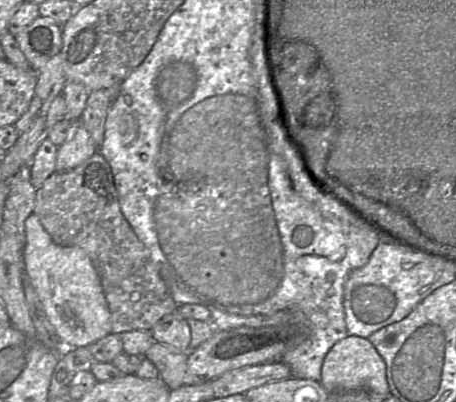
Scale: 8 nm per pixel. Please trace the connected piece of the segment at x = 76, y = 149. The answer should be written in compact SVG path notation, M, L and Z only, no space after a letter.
M81 121L74 122L70 138L58 147L56 171L65 172L82 164L98 152L90 134Z

